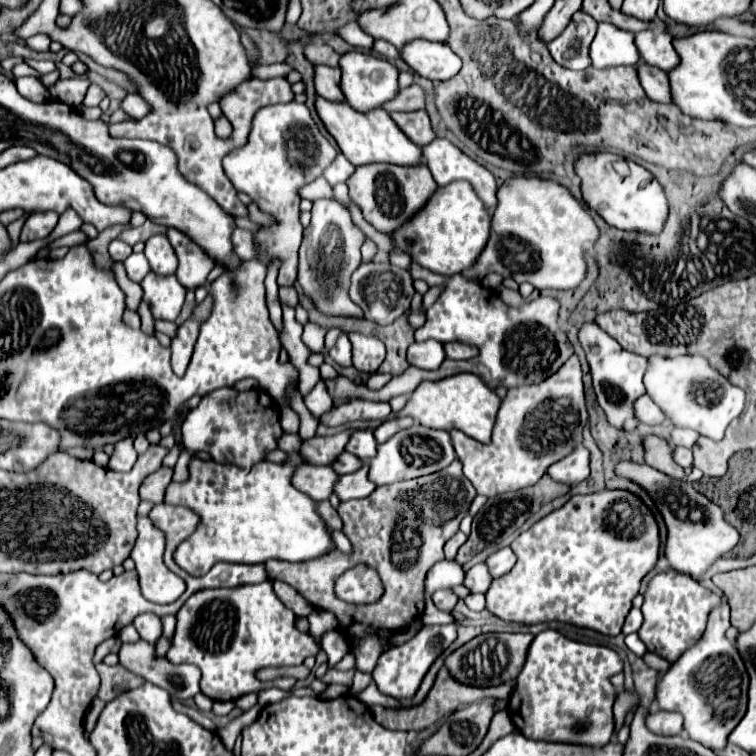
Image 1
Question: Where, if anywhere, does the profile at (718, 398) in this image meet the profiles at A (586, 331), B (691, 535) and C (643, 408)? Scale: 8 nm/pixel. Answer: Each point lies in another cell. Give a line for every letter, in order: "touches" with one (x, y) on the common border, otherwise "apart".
A: touches (643, 377)
B: apart
C: touches (659, 407)

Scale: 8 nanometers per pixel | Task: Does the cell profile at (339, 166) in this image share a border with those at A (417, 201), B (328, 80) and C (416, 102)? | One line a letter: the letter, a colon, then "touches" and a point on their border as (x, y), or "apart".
A: touches (351, 175)
B: apart
C: apart

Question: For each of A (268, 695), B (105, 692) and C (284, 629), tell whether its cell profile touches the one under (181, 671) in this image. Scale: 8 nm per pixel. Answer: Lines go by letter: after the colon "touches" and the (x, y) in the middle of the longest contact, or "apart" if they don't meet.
A: apart
B: touches (131, 672)
C: touches (198, 668)

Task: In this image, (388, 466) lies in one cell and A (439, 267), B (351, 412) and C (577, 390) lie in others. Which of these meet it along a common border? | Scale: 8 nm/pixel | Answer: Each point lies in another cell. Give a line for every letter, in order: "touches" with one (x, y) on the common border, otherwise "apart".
A: apart
B: apart
C: touches (452, 446)

